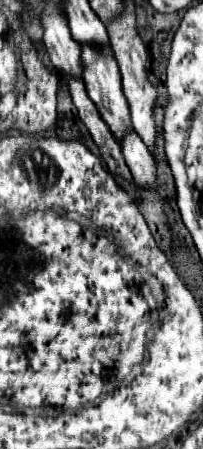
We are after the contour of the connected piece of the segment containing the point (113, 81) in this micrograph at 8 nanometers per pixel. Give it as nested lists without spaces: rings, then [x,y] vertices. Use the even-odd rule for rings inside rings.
[[[80,44],[80,48],[82,48],[82,56],[80,56],[82,58],[82,80],[86,84],[86,92],[88,92],[90,100],[96,104],[104,122],[110,126],[116,140],[120,142],[120,130],[124,130],[124,122],[128,122],[128,102],[124,102],[124,94],[120,90],[118,64],[112,56],[110,46]]]

